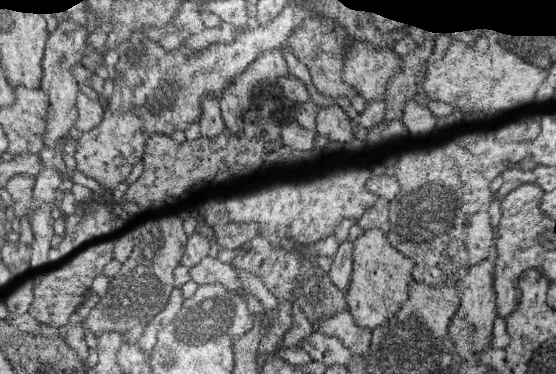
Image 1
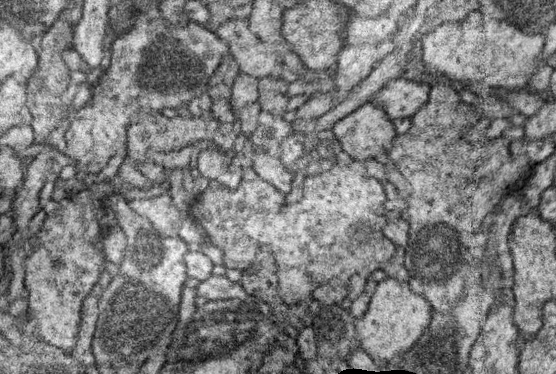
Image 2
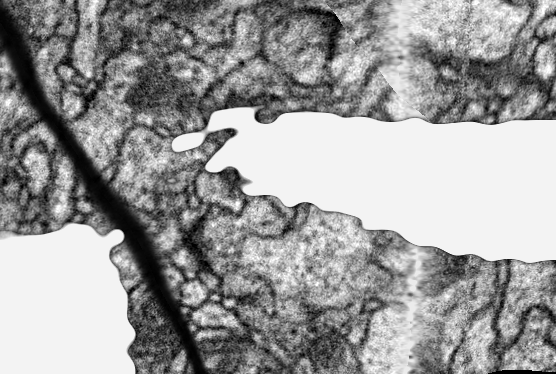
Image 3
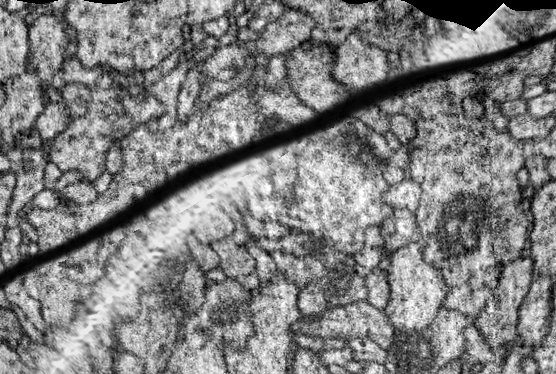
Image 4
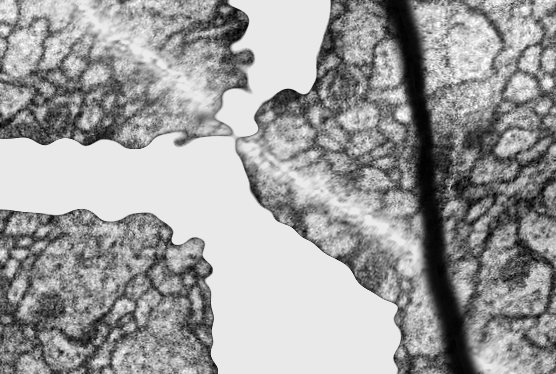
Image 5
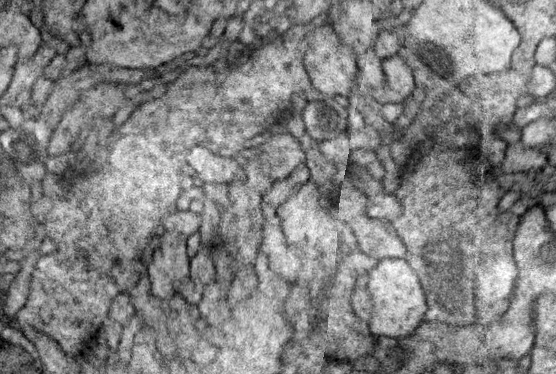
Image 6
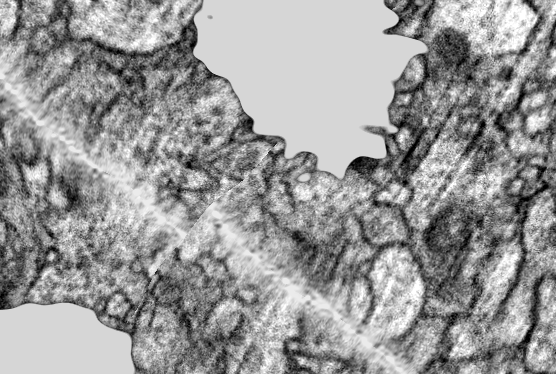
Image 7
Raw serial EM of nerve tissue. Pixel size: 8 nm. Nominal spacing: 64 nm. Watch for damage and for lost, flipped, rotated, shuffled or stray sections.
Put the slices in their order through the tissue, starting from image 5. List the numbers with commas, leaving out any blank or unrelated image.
5, 6, 7, 4, 1, 3, 2

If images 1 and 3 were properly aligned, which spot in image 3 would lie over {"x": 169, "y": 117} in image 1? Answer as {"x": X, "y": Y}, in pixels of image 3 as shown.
{"x": 149, "y": 111}

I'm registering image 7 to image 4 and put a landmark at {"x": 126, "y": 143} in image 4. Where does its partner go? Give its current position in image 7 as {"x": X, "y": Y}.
{"x": 106, "y": 118}

